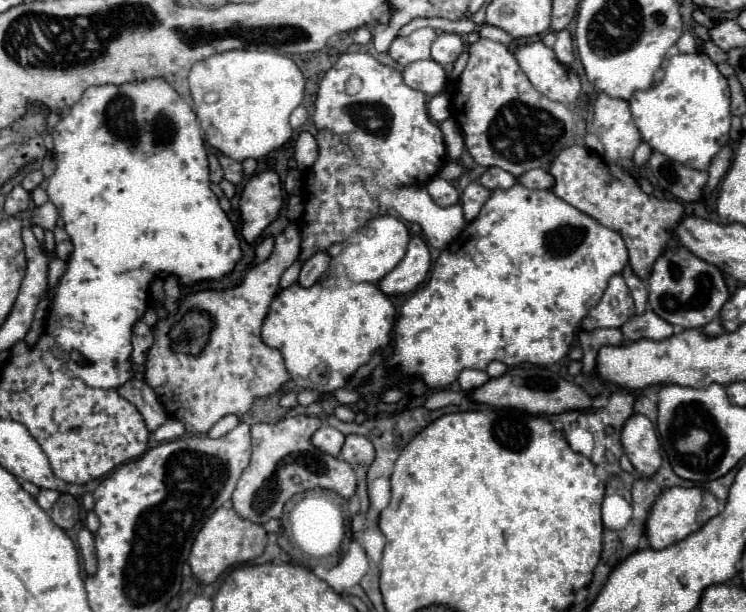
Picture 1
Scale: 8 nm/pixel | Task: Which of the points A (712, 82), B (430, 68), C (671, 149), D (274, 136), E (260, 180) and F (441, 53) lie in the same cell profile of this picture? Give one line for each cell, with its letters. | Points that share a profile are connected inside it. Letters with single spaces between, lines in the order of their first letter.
A C
B
D
E
F

